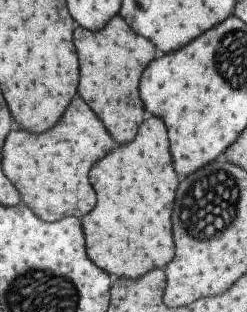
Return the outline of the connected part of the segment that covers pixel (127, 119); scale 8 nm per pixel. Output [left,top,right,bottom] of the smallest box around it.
[73,16,155,145]

